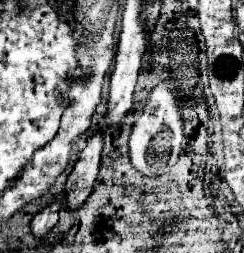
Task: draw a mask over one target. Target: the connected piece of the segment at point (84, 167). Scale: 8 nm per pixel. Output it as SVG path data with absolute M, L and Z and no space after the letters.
M97 130L85 140L85 148L79 154L79 160L75 162L67 184L65 184L65 206L77 208L85 202L85 198L91 194L93 184L97 180L99 164L101 164L101 150L103 150L103 132Z

